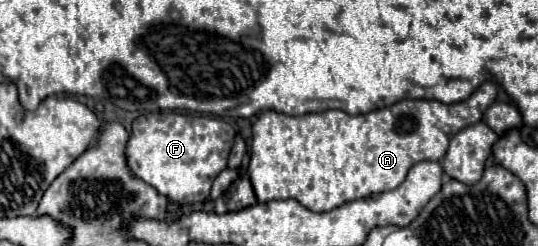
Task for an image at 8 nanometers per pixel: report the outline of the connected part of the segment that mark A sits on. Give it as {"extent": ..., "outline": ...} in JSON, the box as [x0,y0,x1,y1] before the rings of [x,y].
{"extent":[246,82,496,212],"outline":[[[484,82],[474,94],[456,104],[444,104],[438,100],[412,100],[404,98],[392,106],[372,110],[368,114],[350,116],[342,110],[326,110],[318,114],[286,116],[276,110],[260,114],[252,127],[250,162],[246,169],[258,202],[294,198],[312,212],[328,212],[346,202],[368,198],[378,192],[394,190],[400,186],[412,164],[422,160],[440,160],[446,154],[446,140],[456,136],[466,126],[482,120],[484,110],[496,100],[496,82]]]}

